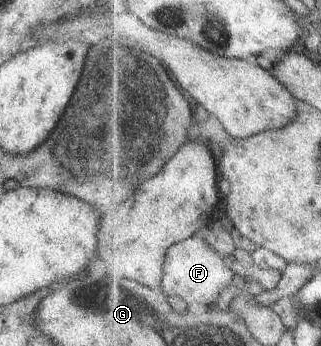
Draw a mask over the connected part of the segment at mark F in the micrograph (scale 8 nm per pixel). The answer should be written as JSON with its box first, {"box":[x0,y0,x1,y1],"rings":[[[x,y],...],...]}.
{"box":[164,234,235,305],"rings":[[[204,234],[172,245],[172,253],[168,253],[164,275],[168,275],[168,277],[164,277],[164,291],[170,297],[172,295],[182,297],[186,305],[192,303],[201,305],[209,302],[217,304],[222,289],[235,280],[235,275],[228,267],[226,259],[204,239]]]}

